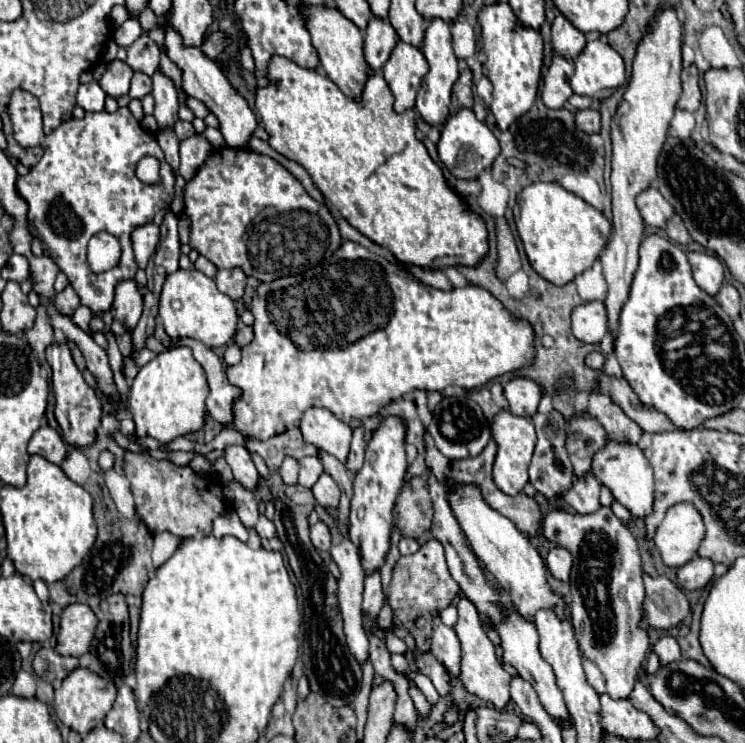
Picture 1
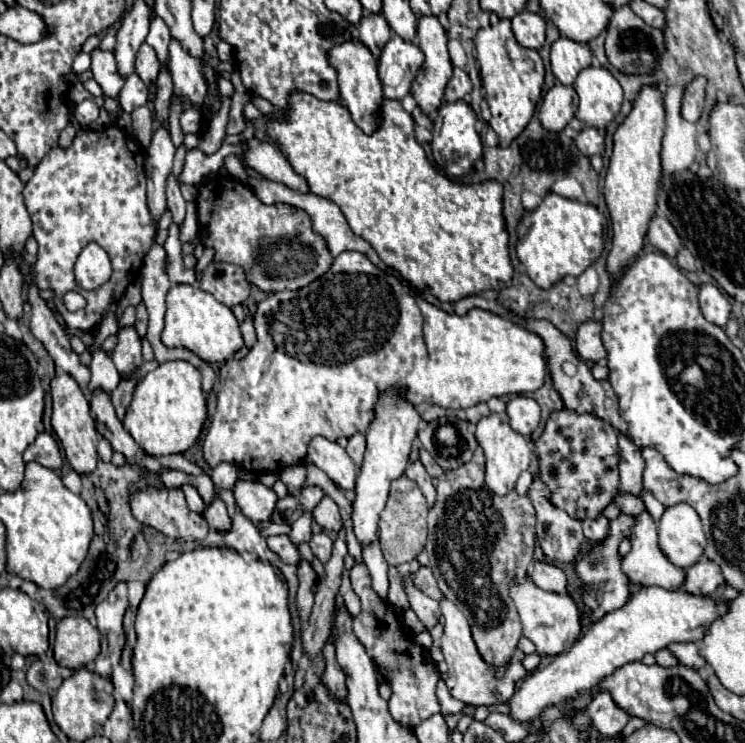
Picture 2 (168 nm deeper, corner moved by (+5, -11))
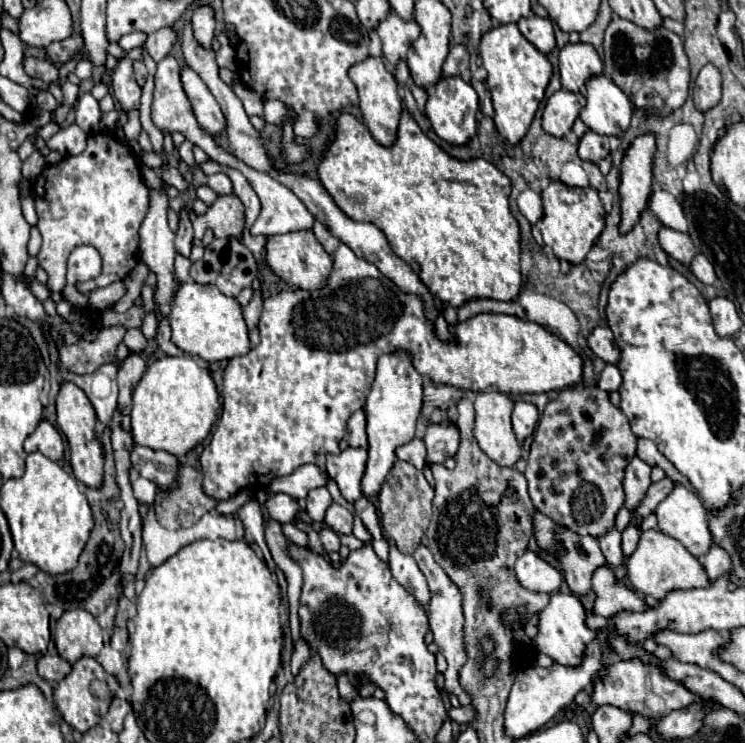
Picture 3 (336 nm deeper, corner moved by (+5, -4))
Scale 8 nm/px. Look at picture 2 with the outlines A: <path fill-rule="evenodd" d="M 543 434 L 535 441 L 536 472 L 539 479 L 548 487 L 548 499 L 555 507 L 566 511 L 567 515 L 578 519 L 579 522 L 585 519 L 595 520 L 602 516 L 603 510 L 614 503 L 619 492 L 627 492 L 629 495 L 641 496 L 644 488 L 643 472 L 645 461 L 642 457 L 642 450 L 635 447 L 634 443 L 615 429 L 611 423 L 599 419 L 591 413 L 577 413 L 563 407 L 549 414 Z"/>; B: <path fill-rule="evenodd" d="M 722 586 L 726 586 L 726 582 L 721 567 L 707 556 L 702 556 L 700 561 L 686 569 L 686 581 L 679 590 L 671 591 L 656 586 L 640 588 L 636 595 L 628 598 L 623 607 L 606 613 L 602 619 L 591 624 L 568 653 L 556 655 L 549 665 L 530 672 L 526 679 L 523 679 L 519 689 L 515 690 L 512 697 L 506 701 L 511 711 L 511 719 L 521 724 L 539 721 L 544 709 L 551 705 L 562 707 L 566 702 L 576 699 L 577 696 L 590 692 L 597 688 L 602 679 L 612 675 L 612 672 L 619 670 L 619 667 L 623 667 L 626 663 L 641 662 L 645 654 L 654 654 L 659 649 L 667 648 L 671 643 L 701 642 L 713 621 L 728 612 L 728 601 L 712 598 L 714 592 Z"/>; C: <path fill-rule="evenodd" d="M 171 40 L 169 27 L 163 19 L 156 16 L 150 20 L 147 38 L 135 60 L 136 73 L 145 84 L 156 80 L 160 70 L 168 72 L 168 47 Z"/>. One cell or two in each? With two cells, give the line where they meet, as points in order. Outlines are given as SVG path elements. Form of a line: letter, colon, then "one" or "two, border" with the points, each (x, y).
A: two, border (622, 435), (617, 439), (620, 451), (617, 465), (620, 491)
B: two, border (682, 587), (693, 594), (711, 596)
C: two, border (145, 42), (155, 51), (160, 69)

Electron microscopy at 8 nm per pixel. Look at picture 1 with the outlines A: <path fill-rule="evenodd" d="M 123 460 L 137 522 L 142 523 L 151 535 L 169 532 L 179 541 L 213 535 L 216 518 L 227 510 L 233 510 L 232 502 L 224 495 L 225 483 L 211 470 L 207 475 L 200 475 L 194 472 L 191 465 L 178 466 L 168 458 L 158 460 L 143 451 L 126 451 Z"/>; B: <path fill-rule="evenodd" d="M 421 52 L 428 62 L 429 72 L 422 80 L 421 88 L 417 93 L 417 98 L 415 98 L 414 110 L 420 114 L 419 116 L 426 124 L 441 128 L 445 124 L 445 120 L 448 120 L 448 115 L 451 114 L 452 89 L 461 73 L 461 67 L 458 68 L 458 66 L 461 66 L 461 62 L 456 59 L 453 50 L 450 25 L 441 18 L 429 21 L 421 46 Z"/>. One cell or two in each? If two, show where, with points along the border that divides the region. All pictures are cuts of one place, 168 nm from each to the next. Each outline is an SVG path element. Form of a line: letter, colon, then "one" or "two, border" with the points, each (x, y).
A: one
B: one

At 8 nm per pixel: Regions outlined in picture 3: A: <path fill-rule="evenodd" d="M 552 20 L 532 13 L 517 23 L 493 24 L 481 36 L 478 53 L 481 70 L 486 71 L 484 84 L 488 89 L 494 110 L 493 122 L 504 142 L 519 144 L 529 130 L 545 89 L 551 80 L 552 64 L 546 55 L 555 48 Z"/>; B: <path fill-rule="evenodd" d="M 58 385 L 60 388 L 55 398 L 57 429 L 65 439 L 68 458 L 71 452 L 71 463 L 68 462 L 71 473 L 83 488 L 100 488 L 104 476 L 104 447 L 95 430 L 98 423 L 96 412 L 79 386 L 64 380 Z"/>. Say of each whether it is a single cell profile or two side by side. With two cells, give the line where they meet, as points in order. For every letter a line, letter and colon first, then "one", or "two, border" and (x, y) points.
A: two, border (516, 23), (518, 29), (541, 52), (546, 54)
B: one

